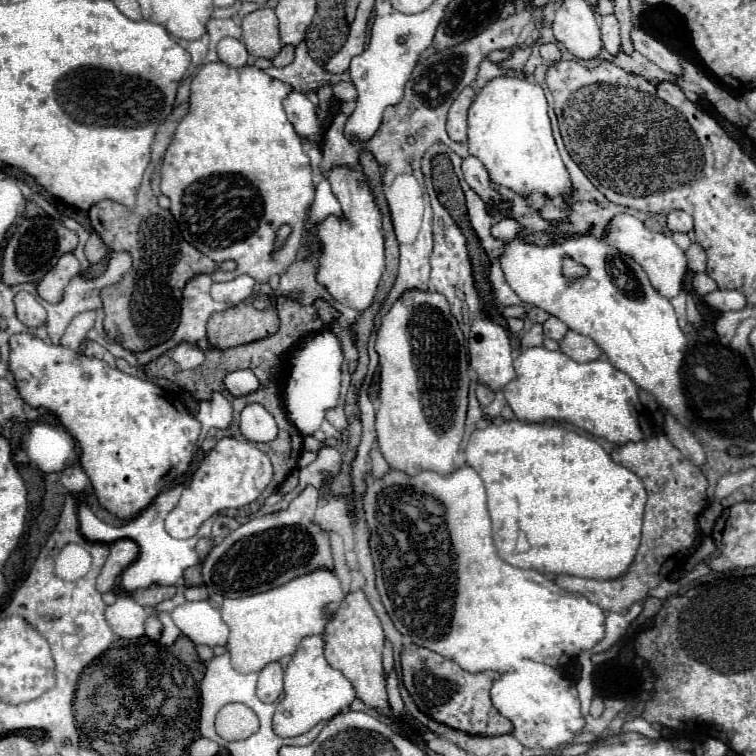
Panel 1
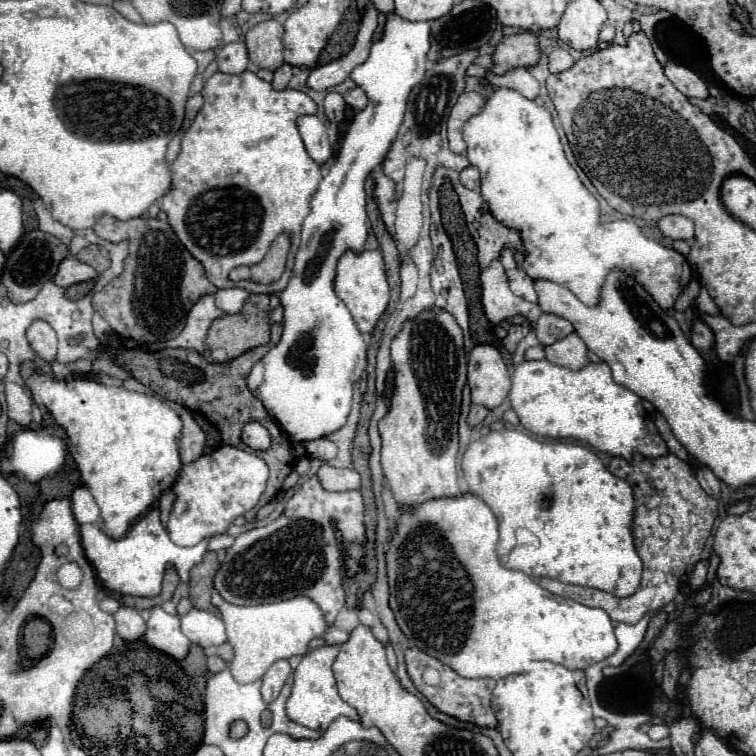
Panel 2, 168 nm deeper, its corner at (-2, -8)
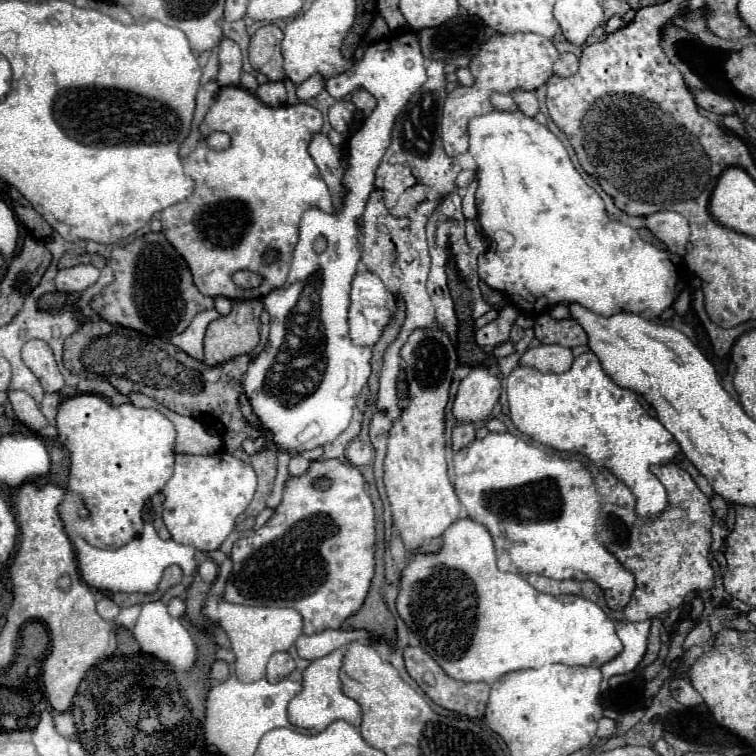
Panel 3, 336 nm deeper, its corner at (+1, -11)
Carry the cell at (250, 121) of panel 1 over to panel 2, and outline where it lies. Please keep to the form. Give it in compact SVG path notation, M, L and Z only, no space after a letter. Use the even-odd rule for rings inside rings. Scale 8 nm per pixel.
M215 72L211 78L205 80L205 86L203 86L203 90L201 90L201 96L203 96L205 104L203 104L203 108L197 112L193 124L189 126L189 130L187 130L185 136L183 136L181 154L179 154L177 160L171 164L171 188L169 188L169 192L159 200L159 208L161 208L163 212L167 212L169 224L171 224L171 228L175 230L177 238L179 238L181 244L205 266L207 278L209 278L217 288L235 288L235 286L239 286L239 288L245 288L245 290L255 292L255 294L281 292L281 290L285 290L285 286L287 286L287 282L289 282L289 278L291 278L295 252L297 252L297 248L299 248L301 224L303 224L305 216L307 216L309 210L311 210L311 206L309 206L309 204L311 204L311 198L313 198L313 194L317 192L319 180L323 178L319 164L307 154L307 150L305 150L305 146L303 146L303 140L301 140L301 136L299 136L299 132L297 132L297 124L295 124L297 116L301 116L301 114L315 114L317 106L315 106L315 102L313 102L305 92L301 92L301 90L291 90L291 88L285 88L285 90L279 92L279 90L275 90L269 82L261 80L261 78L259 78L257 74L253 74L253 72L243 72L243 74L235 74L235 76L233 76L233 74ZM281 232L289 232L289 234L293 236L293 240L291 240L291 252L289 252L289 256L287 256L287 268L285 268L283 276L281 276L277 282L263 286L263 284L257 284L257 282L251 282L251 280L241 280L241 282L231 282L231 280L229 280L229 272L231 272L233 268L259 264L259 262L263 260L263 256L267 254L271 242L273 242Z

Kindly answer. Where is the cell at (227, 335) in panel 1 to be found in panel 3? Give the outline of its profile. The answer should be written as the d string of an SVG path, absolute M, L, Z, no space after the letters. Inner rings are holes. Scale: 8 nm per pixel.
M252 299L252 301L234 301L232 311L228 315L220 315L208 325L206 337L204 337L204 363L208 367L216 367L220 363L226 363L238 355L250 353L260 339L258 327L260 327L260 311L262 311L262 301Z

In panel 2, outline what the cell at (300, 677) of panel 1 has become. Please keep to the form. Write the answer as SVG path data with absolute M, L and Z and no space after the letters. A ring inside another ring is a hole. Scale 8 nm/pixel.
M325 644L319 646L315 650L311 650L307 656L303 656L303 660L299 662L299 666L293 672L293 686L291 686L291 696L287 700L287 718L305 726L305 728L313 728L313 730L327 730L327 726L339 718L339 716L347 716L351 720L359 720L359 714L353 706L349 706L347 702L341 700L341 696L337 694L337 684L331 672L331 664L337 656L339 648L335 644Z

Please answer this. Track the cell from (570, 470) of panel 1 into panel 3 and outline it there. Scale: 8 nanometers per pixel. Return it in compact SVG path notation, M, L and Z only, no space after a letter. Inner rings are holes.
M488 433L484 439L474 439L468 447L454 455L454 471L454 491L466 507L468 517L490 531L500 571L522 575L526 581L530 573L550 579L588 579L604 589L610 609L626 607L634 591L634 575L620 567L618 559L596 541L594 529L600 513L600 499L588 469L580 461L560 457L558 453L546 453L512 433Z

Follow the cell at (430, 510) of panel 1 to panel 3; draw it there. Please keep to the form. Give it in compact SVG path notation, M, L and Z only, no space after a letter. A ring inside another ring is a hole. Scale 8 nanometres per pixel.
M468 517L448 527L444 545L438 553L416 553L408 563L402 571L396 609L420 639L422 649L448 677L460 681L482 681L492 685L510 671L534 669L544 663L602 667L622 651L622 641L616 635L614 623L596 603L576 595L546 595L536 591L522 575L502 573L496 567L494 541L488 529Z

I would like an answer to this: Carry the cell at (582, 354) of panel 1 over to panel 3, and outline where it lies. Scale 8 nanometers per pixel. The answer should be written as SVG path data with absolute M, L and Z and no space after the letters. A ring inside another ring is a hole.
M538 345L526 349L518 365L534 367L542 373L564 373L572 365L572 351L562 345Z

